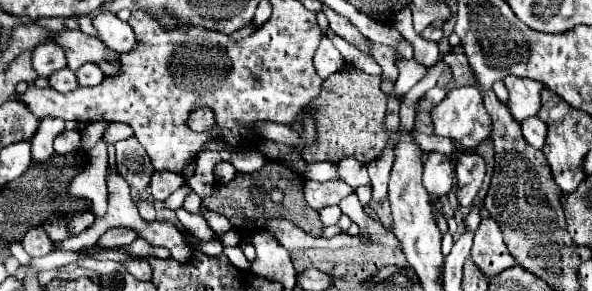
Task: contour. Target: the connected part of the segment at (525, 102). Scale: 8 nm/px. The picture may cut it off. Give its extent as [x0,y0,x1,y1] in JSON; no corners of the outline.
[503,76,545,122]

